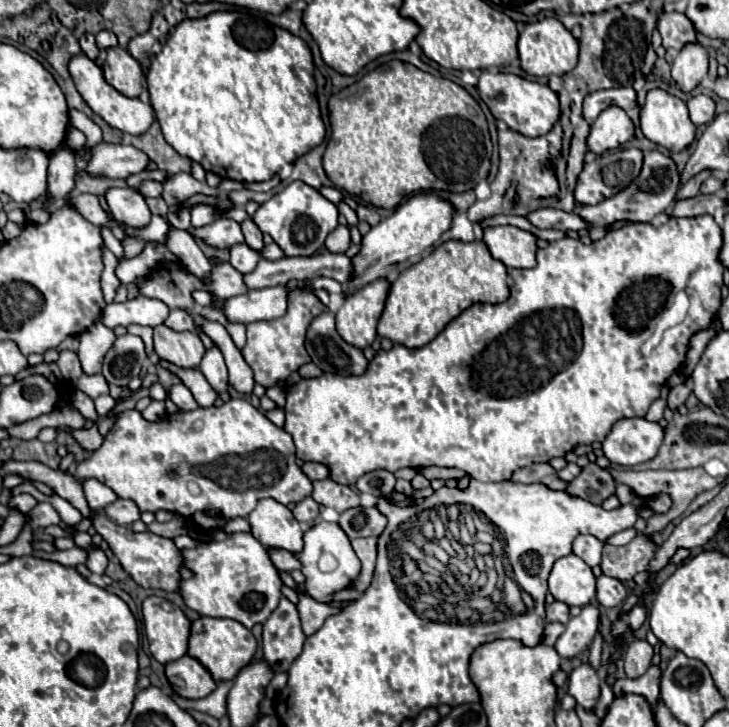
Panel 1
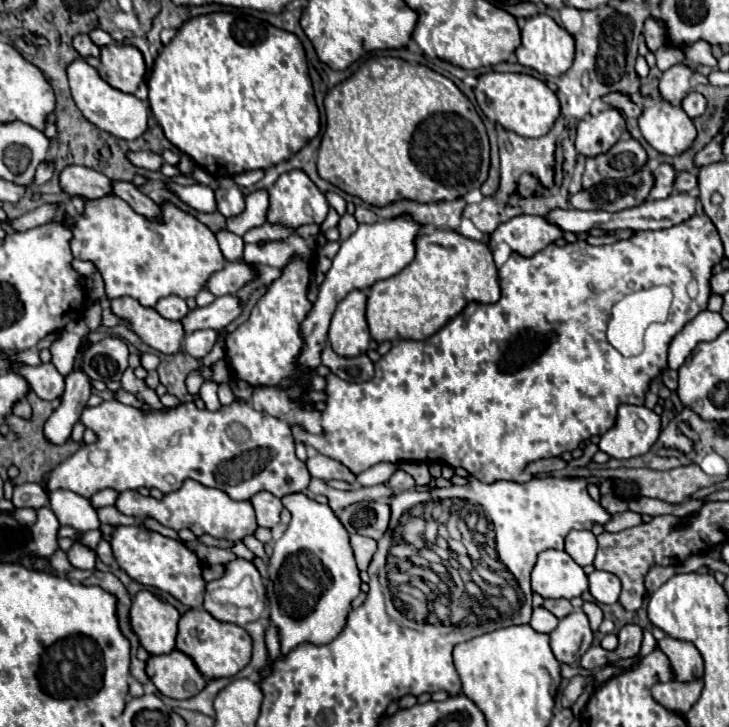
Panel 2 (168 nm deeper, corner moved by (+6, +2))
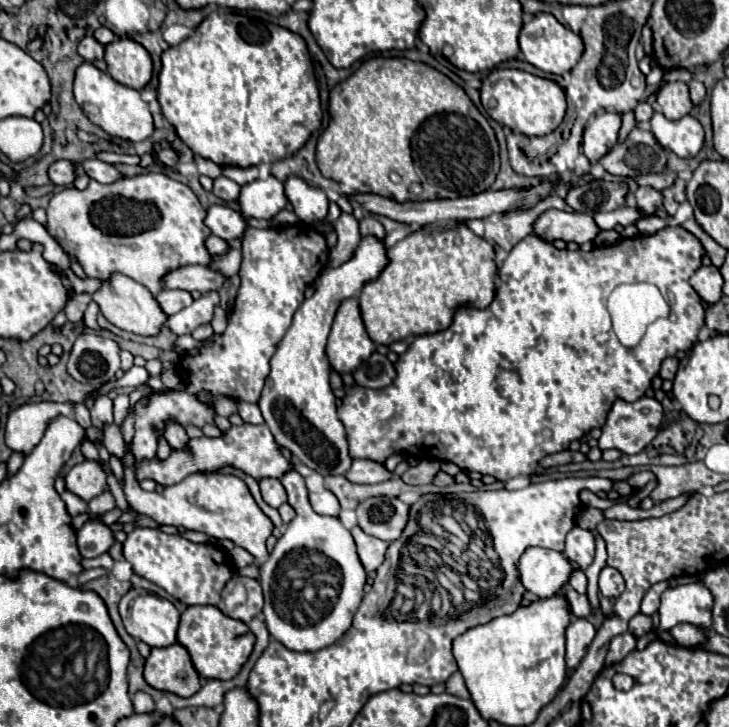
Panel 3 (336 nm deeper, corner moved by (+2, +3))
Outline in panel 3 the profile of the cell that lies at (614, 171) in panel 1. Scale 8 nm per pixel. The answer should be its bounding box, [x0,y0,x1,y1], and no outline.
[600,128,666,178]

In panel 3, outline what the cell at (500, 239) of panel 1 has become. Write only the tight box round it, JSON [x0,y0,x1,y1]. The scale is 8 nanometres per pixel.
[534,210,600,244]

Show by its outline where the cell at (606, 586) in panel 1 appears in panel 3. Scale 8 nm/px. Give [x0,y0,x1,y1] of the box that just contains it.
[600,566,624,598]

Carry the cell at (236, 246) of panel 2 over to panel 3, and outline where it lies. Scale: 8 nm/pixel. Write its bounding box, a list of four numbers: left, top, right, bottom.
[206,206,246,242]

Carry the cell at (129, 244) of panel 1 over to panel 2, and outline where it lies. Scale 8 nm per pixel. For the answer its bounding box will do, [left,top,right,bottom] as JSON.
[64,195,226,307]

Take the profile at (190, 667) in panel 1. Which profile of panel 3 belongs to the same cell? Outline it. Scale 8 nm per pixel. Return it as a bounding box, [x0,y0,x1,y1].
[144,642,200,696]

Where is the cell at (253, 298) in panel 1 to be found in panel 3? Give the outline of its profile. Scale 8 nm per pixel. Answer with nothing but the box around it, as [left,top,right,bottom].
[166,292,214,336]

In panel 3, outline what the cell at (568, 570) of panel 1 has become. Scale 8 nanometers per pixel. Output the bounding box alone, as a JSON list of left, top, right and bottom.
[520,548,574,598]

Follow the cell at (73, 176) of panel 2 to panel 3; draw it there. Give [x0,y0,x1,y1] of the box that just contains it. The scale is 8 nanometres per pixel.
[48,160,76,186]

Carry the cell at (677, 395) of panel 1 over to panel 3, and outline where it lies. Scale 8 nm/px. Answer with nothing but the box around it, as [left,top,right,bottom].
[660,358,678,380]

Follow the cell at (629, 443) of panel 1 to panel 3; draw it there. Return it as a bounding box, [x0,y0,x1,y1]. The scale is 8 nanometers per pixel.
[598,398,662,454]

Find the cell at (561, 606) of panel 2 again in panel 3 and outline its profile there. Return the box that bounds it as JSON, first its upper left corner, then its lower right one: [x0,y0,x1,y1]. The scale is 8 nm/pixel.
[564,588,590,618]

